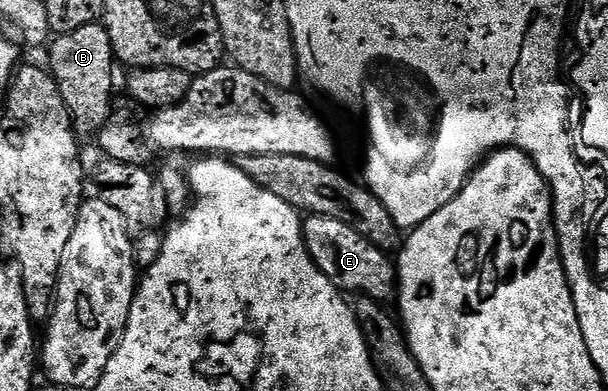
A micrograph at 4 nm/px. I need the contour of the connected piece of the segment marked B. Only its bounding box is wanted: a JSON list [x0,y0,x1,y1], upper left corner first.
[48,22,115,137]

